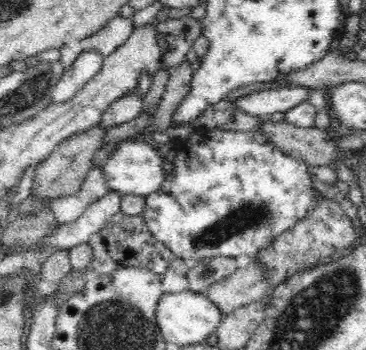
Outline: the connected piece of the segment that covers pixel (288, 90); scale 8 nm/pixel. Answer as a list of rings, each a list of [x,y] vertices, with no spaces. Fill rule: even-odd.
[[[287,86],[277,89],[254,91],[251,94],[234,98],[232,104],[238,109],[265,119],[277,112],[288,112],[302,102],[308,102],[309,89],[303,86]]]

